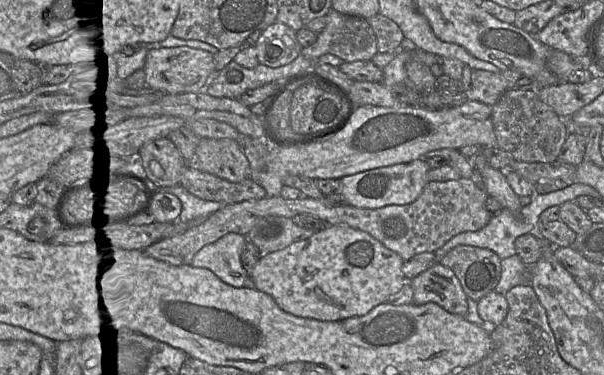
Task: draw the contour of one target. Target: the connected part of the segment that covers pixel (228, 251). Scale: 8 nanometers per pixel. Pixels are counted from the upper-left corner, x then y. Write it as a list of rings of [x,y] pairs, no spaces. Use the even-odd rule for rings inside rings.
[[[228,233],[212,244],[201,248],[193,257],[191,265],[211,270],[222,282],[236,288],[250,283],[250,276],[244,270],[241,254],[247,237]]]

